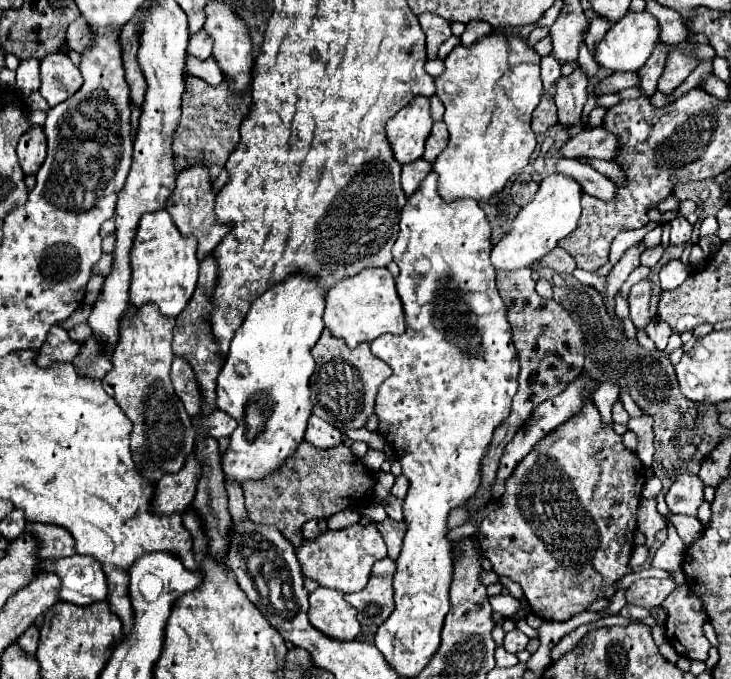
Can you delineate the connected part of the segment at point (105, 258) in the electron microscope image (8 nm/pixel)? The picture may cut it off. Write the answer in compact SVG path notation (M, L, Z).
M103 254L100 260L92 268L92 274L102 273L102 275L107 276L112 269L112 263L112 254Z

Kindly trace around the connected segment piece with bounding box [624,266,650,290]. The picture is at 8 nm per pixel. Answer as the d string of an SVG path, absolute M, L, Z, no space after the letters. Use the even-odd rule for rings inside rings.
M640 266L640 268L632 270L632 274L628 276L628 280L626 280L624 288L626 288L626 290L630 290L630 286L634 286L636 282L640 282L640 280L646 280L646 278L648 278L648 274L650 274L650 268L644 268L644 266Z

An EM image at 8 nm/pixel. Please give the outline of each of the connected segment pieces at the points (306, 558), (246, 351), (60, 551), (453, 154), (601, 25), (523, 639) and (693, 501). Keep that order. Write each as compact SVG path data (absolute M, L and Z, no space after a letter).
M370 522L368 526L352 524L344 530L326 530L318 534L314 540L302 540L296 548L296 558L302 568L302 576L316 580L324 588L334 588L340 592L356 592L362 590L368 582L370 568L376 560L386 558L386 544L376 530L376 524Z
M292 274L282 284L270 288L260 298L254 300L244 324L232 338L224 368L216 380L218 408L232 418L236 418L238 428L230 436L230 446L222 456L222 470L226 482L242 486L244 482L266 480L276 472L288 458L294 456L300 442L304 442L304 432L312 416L310 398L310 376L316 368L310 348L316 344L324 330L324 294L318 284L308 274Z
M26 524L26 530L34 532L40 538L40 558L42 560L60 560L76 554L74 538L68 530L52 524Z
M490 34L476 42L472 48L456 46L444 60L446 70L436 78L436 96L444 102L444 122L450 138L446 150L432 162L434 174L438 174L438 194L444 202L472 198L476 202L488 202L494 194L502 192L510 176L524 170L530 154L536 148L536 134L530 128L530 118L540 102L542 80L540 80L540 56L534 48L520 38L506 38Z
M598 14L592 18L592 22L588 26L588 34L586 34L586 46L588 46L590 52L592 52L592 44L596 44L596 40L600 40L610 30L610 26L612 26L612 22L604 20Z
M514 628L514 630L506 632L506 636L504 636L504 644L502 644L502 646L504 646L508 652L516 654L516 652L524 650L526 644L528 644L528 636L526 636L524 632L520 632L518 628Z
M680 470L674 484L670 486L666 494L666 504L672 514L688 514L696 516L696 510L700 502L704 500L702 492L702 480L696 474L690 474L688 470Z

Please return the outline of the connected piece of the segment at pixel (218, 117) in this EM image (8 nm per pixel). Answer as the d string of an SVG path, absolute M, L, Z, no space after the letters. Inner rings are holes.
M184 76L184 92L182 92L182 118L172 138L172 152L174 152L174 168L180 174L194 164L202 164L210 170L210 180L216 180L222 172L228 154L236 148L240 140L240 122L248 114L252 96L250 88L244 92L234 92L228 84L230 80L224 78L218 86L210 86L202 78Z

